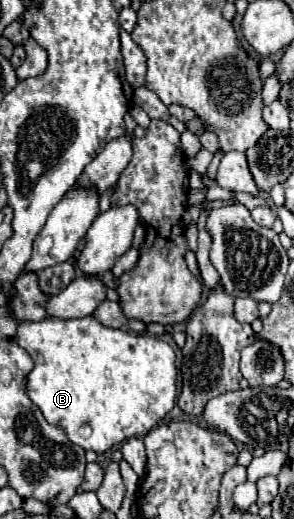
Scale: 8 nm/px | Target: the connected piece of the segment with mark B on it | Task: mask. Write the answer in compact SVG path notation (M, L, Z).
M81 317L81 319L43 319L43 321L37 321L37 323L31 323L31 321L25 321L25 323L19 323L19 329L17 329L17 343L31 355L31 359L35 361L35 367L33 371L27 375L27 395L31 397L31 401L41 409L43 417L51 423L51 425L57 425L57 427L65 427L65 433L69 437L69 441L73 441L75 445L83 447L83 449L91 449L95 453L105 453L109 449L115 449L119 447L125 439L129 437L141 437L141 435L147 435L175 405L175 397L177 397L177 367L175 367L175 351L173 347L163 341L159 337L154 337L148 334L141 335L141 333L135 333L133 331L124 331L123 329L111 329L111 327L105 327L101 323L95 321L95 317Z

